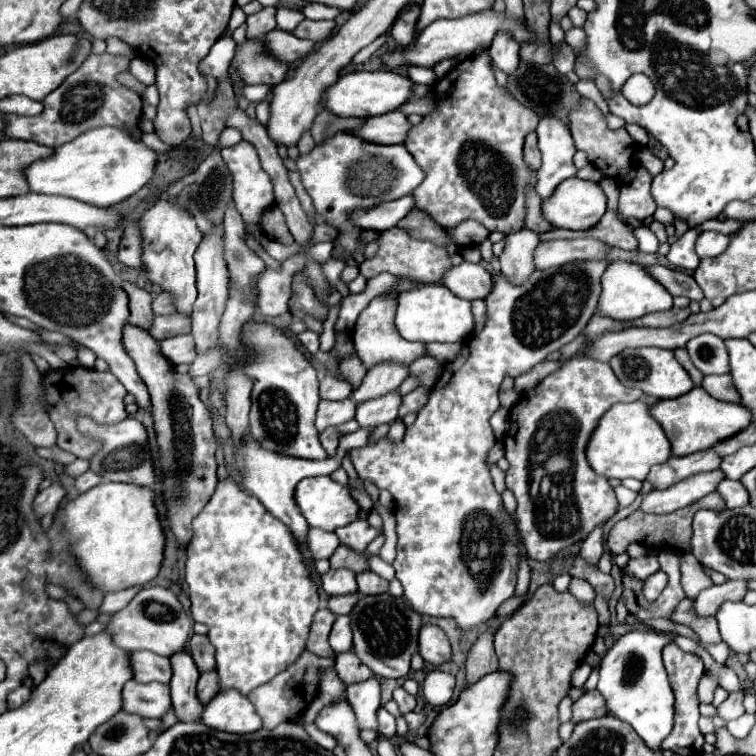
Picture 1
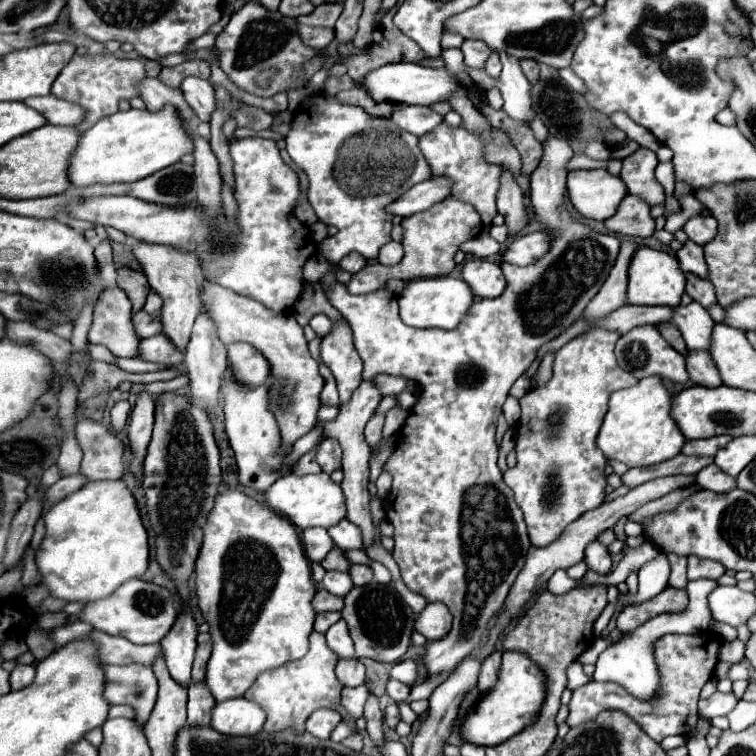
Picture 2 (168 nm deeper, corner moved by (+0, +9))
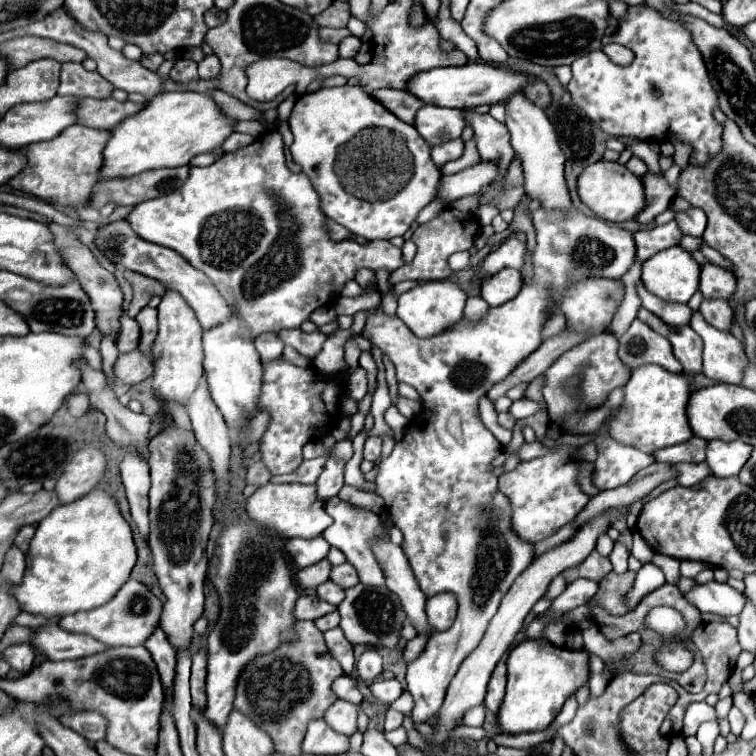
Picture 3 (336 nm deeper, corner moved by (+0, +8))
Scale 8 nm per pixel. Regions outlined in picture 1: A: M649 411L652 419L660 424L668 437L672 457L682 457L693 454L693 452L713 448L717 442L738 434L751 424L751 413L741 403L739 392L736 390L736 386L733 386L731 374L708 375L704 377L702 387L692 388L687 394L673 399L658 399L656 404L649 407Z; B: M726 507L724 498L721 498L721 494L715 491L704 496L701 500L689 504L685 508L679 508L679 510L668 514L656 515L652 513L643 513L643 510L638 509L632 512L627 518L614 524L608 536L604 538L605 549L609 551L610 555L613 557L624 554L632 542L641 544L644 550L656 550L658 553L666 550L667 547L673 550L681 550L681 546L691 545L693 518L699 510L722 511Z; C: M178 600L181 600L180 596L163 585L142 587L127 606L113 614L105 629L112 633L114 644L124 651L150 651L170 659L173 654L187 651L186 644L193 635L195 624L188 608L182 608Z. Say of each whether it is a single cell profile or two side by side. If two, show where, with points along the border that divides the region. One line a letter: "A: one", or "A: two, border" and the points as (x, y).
A: two, border (701, 387), (717, 399), (740, 403)
B: one
C: one

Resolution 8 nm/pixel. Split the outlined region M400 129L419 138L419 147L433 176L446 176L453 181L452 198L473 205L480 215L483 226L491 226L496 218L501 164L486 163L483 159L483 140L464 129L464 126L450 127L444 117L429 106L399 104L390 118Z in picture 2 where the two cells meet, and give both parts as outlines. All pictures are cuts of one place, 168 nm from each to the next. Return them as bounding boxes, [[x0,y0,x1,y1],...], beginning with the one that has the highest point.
[[390,104,445,137],[419,122,501,226]]

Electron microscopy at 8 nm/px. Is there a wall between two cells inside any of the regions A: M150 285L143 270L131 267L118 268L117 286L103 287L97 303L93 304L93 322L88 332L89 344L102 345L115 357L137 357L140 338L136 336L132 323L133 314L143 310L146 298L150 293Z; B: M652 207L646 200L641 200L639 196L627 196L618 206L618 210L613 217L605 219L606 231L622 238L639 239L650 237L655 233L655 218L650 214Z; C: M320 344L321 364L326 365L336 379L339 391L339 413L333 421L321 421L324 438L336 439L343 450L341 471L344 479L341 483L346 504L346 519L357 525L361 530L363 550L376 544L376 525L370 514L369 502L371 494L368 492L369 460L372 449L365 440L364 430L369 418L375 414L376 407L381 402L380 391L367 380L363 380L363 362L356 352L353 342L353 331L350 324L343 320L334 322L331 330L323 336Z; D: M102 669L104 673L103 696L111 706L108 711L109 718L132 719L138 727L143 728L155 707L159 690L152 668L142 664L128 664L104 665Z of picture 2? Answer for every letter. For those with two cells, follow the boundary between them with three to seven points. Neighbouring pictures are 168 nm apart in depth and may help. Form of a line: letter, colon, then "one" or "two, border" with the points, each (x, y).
A: two, border (117, 286), (124, 291), (130, 302), (132, 314)
B: one
C: two, border (362, 379), (350, 398), (340, 407)
D: two, border (111, 706), (113, 704), (128, 705), (134, 711), (134, 719)

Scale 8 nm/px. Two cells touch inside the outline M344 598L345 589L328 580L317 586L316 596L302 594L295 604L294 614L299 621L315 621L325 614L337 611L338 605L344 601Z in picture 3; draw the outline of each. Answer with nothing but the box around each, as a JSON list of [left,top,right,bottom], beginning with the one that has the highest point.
[[316,580,345,607],[294,594,337,621]]

